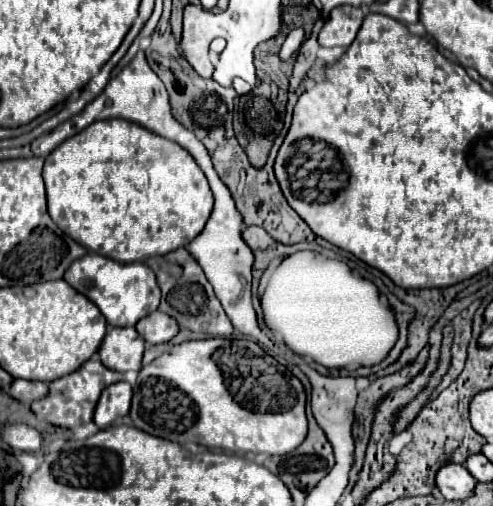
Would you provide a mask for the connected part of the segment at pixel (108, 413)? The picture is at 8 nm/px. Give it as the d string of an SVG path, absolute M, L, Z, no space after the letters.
M127 381L113 383L103 389L99 403L95 407L93 421L97 423L99 429L105 429L115 419L125 417L129 413L129 405L131 405L131 385Z

